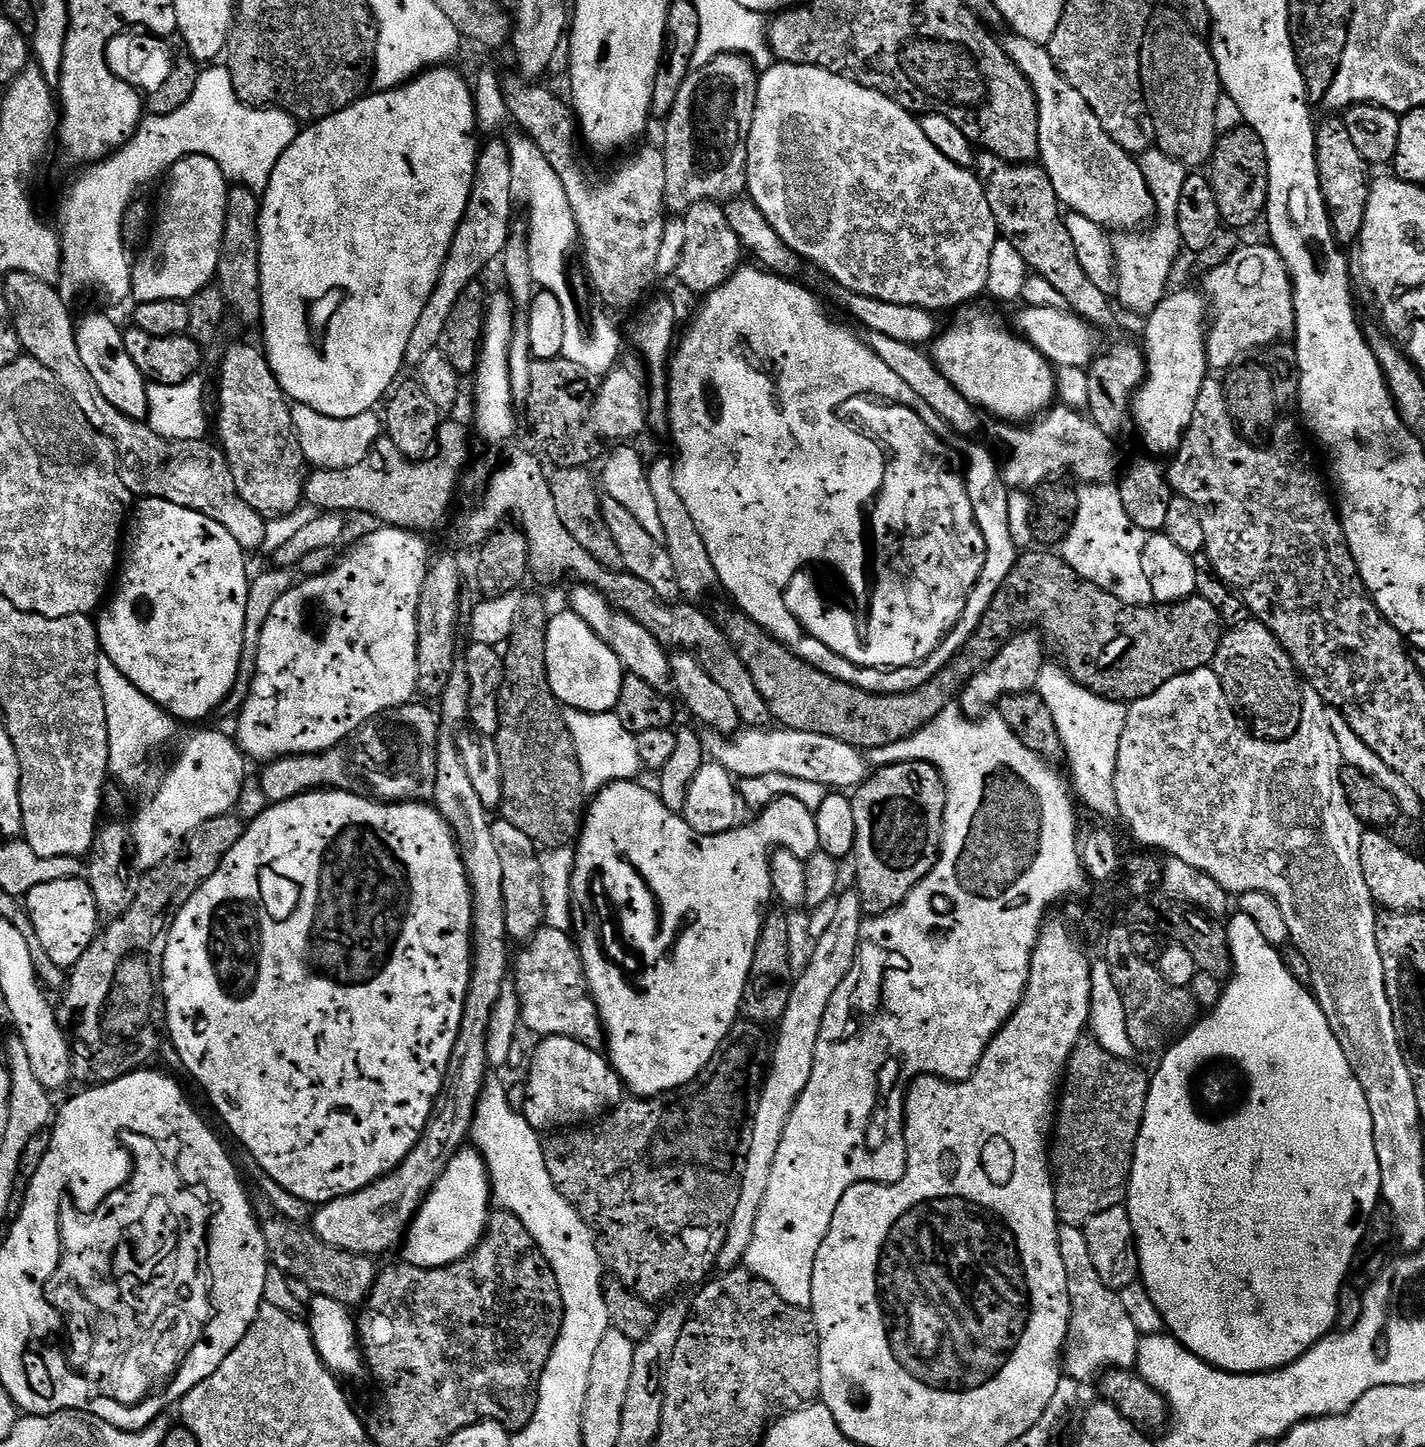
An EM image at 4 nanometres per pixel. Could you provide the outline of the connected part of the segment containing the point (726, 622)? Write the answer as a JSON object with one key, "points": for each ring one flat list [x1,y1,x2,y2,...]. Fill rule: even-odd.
{"points":[[1028,550,1017,555,1016,565,1010,570,1010,574,1006,574,1006,582,998,586,994,602,986,606,986,614,982,614,982,622,978,622,978,630,970,634,966,646,962,646,959,654,946,667,938,670,938,674,931,676,912,692,867,692,856,684,847,684,844,680,834,678,803,660,795,650,788,648,762,626,758,626,758,622,751,620,745,612,724,612,718,616,718,620,738,658,742,658,742,662,750,670,750,678,754,678,758,694,766,698,766,706,777,725,799,732,822,734,826,738,838,738,838,742,846,742,846,746,861,750,890,746,922,730,922,726,929,724,946,705,959,697,970,678,977,676,995,658,1003,641,1028,629,1038,633,1047,655,1051,659,1053,656,1056,659,1053,661,1073,680,1107,700,1141,700,1166,686,1166,682,1211,665,1226,628,1220,623,1218,610,1210,606,1206,598,1195,595,1173,604,1127,604,1102,586,1082,578,1082,574,1078,574,1064,561,1063,555,1056,553,1055,556,1052,553,1055,551,1052,550,1034,551]]}

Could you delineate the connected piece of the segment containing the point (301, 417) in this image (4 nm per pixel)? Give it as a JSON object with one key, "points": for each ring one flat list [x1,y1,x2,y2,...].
{"points":[[293,403,292,422,302,454,316,470,342,470,346,466,354,466,354,462,362,462,374,442,382,436,382,420,375,411,354,414,354,418,330,418,326,414,318,414,318,410,310,410,310,406]]}

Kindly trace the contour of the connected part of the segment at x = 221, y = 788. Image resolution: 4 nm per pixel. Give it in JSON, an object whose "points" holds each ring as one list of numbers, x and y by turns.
{"points":[[224,732,194,733,185,742,180,760,173,762,172,769,157,786,152,801,137,814,131,829,136,844,135,859,141,869,158,866,162,858,174,854,176,847,202,822,235,809,236,799,244,792,246,757,237,741,229,733,228,736]]}

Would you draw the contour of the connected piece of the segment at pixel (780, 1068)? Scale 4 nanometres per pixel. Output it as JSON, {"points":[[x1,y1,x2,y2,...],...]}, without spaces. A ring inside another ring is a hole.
{"points":[[855,890,843,892,836,896,838,907,835,919,827,927,826,934,816,938,817,946,811,956,810,966,793,979,790,1002,786,1002,786,1014,782,1014,778,1021,776,1036,774,1032,770,1063,760,1090,760,1101,752,1115,754,1138,750,1138,750,1154,746,1158,746,1170,740,1179,738,1206,734,1206,734,1218,730,1218,726,1242,716,1260,716,1268,720,1270,741,1267,754,1236,754,1222,758,1220,758,1210,762,1206,766,1186,770,1184,770,1170,774,1170,774,1157,778,1154,778,1142,782,1142,782,1130,786,1128,786,1122,802,1090,806,1090,810,1070,814,1068,814,1050,818,1044,818,1034,822,1030,822,1018,826,1018,826,1006,830,1006,834,990,842,986,842,978,850,974,854,958,860,949,860,928,866,919,860,905,860,893]]}

